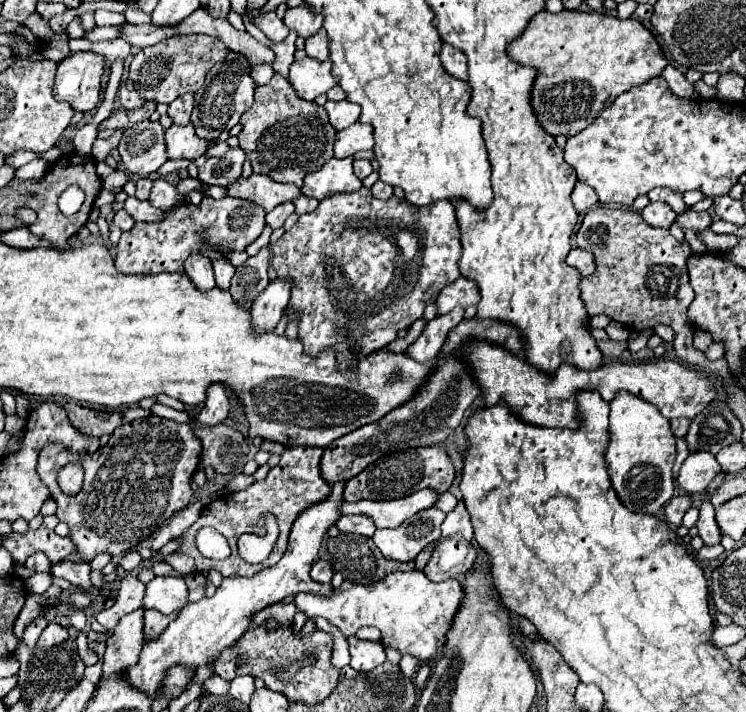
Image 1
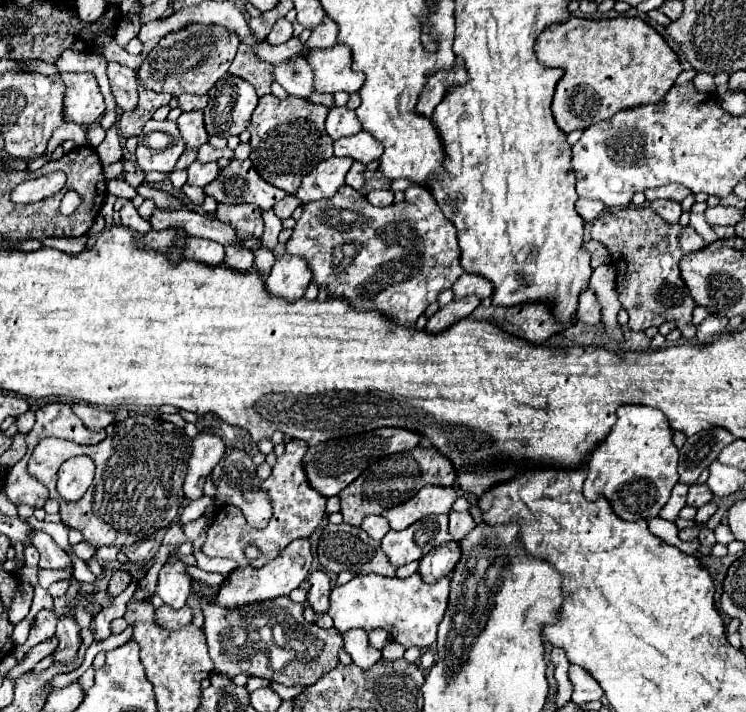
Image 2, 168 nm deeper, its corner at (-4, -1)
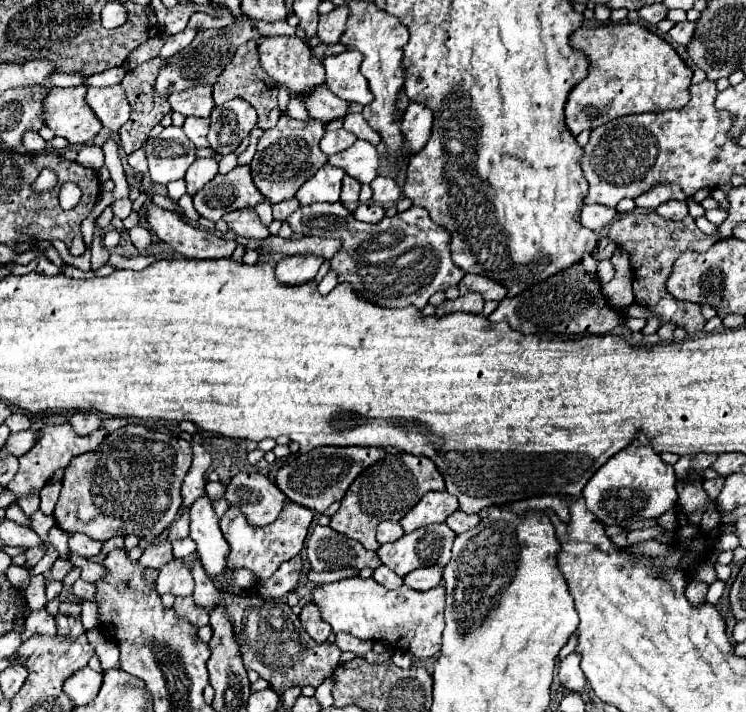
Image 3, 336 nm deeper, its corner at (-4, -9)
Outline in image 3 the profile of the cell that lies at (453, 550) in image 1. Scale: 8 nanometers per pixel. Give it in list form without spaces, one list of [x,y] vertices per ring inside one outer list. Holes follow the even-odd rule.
[[[427,566],[413,570],[403,578],[403,582],[413,590],[431,590],[437,584],[441,584],[441,578],[443,578],[443,566]]]

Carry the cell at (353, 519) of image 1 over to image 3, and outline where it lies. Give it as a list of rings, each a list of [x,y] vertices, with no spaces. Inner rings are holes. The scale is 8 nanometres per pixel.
[[[381,522],[377,526],[377,542],[385,544],[385,542],[395,542],[399,536],[403,534],[403,528],[397,522]]]

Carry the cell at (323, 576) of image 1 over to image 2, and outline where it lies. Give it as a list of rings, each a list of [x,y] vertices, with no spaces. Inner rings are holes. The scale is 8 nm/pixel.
[[[313,572],[309,578],[309,590],[307,590],[307,602],[311,604],[315,614],[325,614],[329,606],[329,590],[331,590],[331,580],[327,572]]]

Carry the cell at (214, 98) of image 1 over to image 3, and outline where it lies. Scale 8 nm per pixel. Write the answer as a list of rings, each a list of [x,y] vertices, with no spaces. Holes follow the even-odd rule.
[[[233,98],[211,112],[209,144],[221,154],[235,152],[243,138],[257,126],[255,108],[243,98]]]

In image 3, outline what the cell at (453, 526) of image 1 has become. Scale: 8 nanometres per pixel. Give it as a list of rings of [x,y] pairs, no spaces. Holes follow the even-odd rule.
[[[457,510],[457,512],[453,512],[453,514],[445,520],[445,524],[447,524],[455,534],[463,534],[463,532],[467,532],[467,530],[471,530],[471,528],[475,528],[475,526],[479,524],[479,516],[477,516],[477,514],[469,516],[469,514]]]

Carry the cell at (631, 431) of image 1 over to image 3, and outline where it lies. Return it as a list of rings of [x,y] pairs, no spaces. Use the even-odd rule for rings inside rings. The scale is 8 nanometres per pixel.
[[[639,434],[627,448],[611,456],[595,476],[585,484],[583,498],[587,502],[587,510],[595,514],[597,520],[603,524],[617,524],[617,526],[631,526],[633,522],[645,518],[659,518],[667,510],[673,510],[679,494],[677,494],[677,478],[671,464],[665,464],[661,456],[653,450],[651,442],[645,434]]]

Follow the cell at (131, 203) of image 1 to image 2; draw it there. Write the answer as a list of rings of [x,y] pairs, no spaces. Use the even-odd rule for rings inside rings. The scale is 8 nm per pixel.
[[[157,208],[151,218],[151,226],[153,230],[165,230],[169,226],[175,226],[185,230],[191,236],[209,238],[223,246],[243,246],[249,250],[257,250],[261,246],[261,238],[239,238],[231,224],[219,222],[217,218],[209,218],[195,210],[185,210],[185,208],[171,210],[171,212]]]

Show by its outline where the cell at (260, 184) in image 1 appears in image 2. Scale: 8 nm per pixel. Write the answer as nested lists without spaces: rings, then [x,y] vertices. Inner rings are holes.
[[[229,160],[225,168],[221,168],[219,178],[207,184],[205,196],[215,198],[221,204],[239,204],[251,202],[257,204],[261,210],[271,210],[275,202],[285,198],[287,194],[269,182],[265,182],[255,170],[251,160]]]

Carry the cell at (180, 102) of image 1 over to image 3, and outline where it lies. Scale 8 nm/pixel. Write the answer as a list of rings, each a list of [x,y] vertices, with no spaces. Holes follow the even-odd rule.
[[[197,86],[195,90],[185,90],[169,96],[169,104],[173,112],[187,116],[209,116],[215,102],[213,90],[209,86]]]

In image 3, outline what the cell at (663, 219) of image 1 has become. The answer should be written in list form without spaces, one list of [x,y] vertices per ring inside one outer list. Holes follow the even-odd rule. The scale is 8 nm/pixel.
[[[665,202],[657,208],[657,214],[663,216],[665,220],[683,220],[689,212],[687,212],[687,202]]]

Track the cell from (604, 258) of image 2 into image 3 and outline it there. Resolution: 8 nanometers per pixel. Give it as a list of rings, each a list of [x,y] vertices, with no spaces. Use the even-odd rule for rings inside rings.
[[[601,238],[601,240],[597,242],[597,248],[595,248],[595,252],[593,252],[593,258],[595,258],[597,262],[609,260],[615,250],[617,250],[617,244],[615,244],[615,242],[611,242],[609,238]]]

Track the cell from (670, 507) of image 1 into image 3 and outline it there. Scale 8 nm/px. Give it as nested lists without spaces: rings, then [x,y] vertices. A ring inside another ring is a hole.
[[[717,476],[715,480],[703,480],[703,490],[707,492],[709,500],[715,500],[719,496],[721,486],[723,486],[723,478],[721,476]]]

